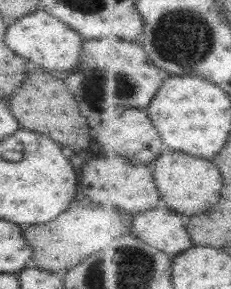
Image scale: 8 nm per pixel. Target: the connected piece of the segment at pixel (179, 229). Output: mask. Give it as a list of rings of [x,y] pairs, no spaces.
[[[163,204],[162,207],[138,213],[136,219],[132,219],[134,225],[130,227],[142,241],[148,241],[148,245],[156,245],[156,249],[164,249],[166,253],[180,253],[193,246],[191,233],[184,221],[187,221],[184,214]]]

